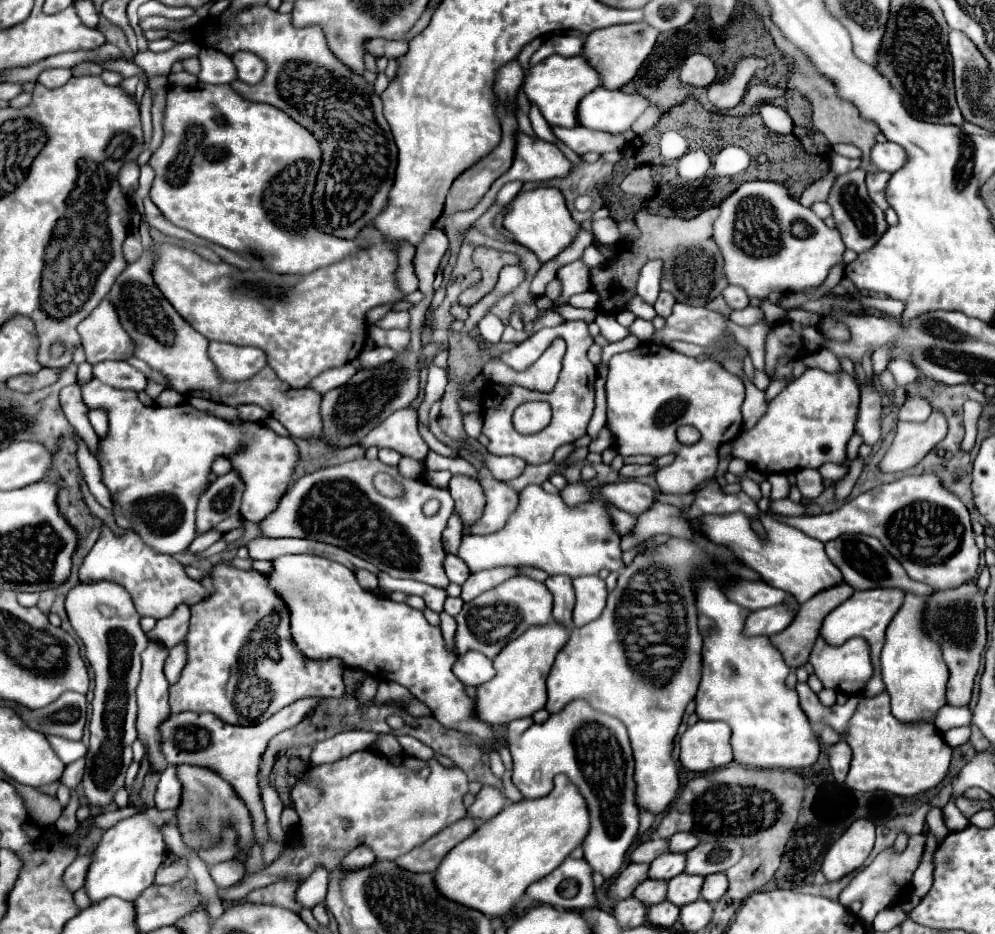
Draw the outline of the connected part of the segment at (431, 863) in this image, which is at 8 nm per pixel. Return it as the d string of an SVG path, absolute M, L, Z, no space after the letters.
M466 816L464 820L458 820L458 822L450 824L448 828L444 828L432 840L424 842L422 846L414 848L412 852L400 856L396 860L396 864L406 870L412 870L412 872L434 872L440 866L440 860L444 860L444 856L456 844L460 844L464 838L468 838L478 826L480 826L478 820L472 820L470 816Z

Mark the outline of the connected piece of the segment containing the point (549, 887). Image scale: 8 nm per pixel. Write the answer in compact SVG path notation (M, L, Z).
M566 858L554 872L530 884L526 894L536 902L546 902L568 910L586 910L598 906L592 884L592 868L586 860Z

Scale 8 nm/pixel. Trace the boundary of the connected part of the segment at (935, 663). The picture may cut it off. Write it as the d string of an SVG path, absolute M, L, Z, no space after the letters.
M906 592L906 600L900 612L894 616L886 630L886 642L882 648L882 678L892 700L892 716L904 724L934 724L938 710L944 706L948 668L942 660L940 646L926 636L924 628L920 628L924 604L926 596Z

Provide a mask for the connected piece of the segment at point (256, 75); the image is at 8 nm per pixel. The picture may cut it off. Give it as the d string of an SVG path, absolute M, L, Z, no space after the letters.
M239 51L232 54L232 62L238 70L238 80L242 80L246 84L258 84L266 72L266 64L249 51Z

